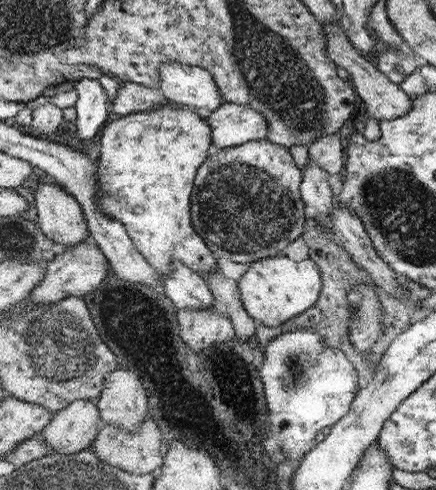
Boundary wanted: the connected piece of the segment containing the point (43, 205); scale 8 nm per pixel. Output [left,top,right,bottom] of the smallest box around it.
[35,185,92,247]

